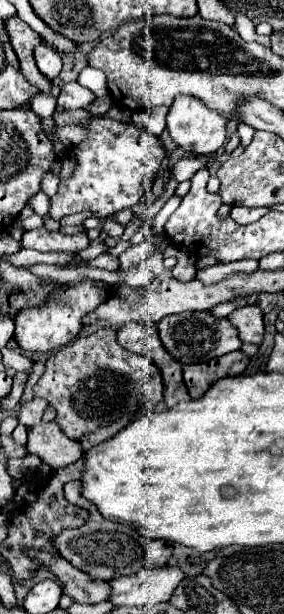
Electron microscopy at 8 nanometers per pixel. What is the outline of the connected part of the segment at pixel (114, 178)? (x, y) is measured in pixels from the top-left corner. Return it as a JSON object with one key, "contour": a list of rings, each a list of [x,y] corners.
{"contour":[[[94,118],[88,122],[90,136],[86,142],[82,142],[78,148],[74,148],[76,154],[76,172],[68,182],[62,182],[58,186],[58,194],[52,198],[50,204],[50,216],[54,220],[66,216],[66,214],[78,214],[82,210],[96,212],[98,218],[106,220],[104,228],[106,234],[112,238],[120,238],[124,232],[124,226],[114,222],[110,216],[112,212],[130,208],[140,202],[144,190],[142,184],[152,180],[160,168],[160,162],[166,156],[164,144],[158,140],[158,136],[138,128],[136,124],[124,124],[110,118]]]}

